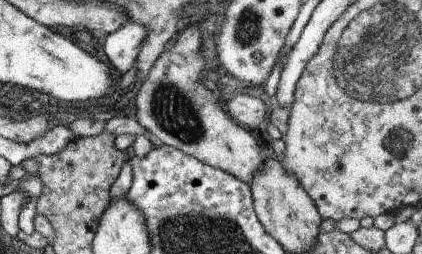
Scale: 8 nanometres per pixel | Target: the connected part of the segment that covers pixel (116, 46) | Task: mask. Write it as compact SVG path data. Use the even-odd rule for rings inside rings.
M134 21L126 22L116 32L103 36L104 52L121 77L133 68L146 36L148 30Z

